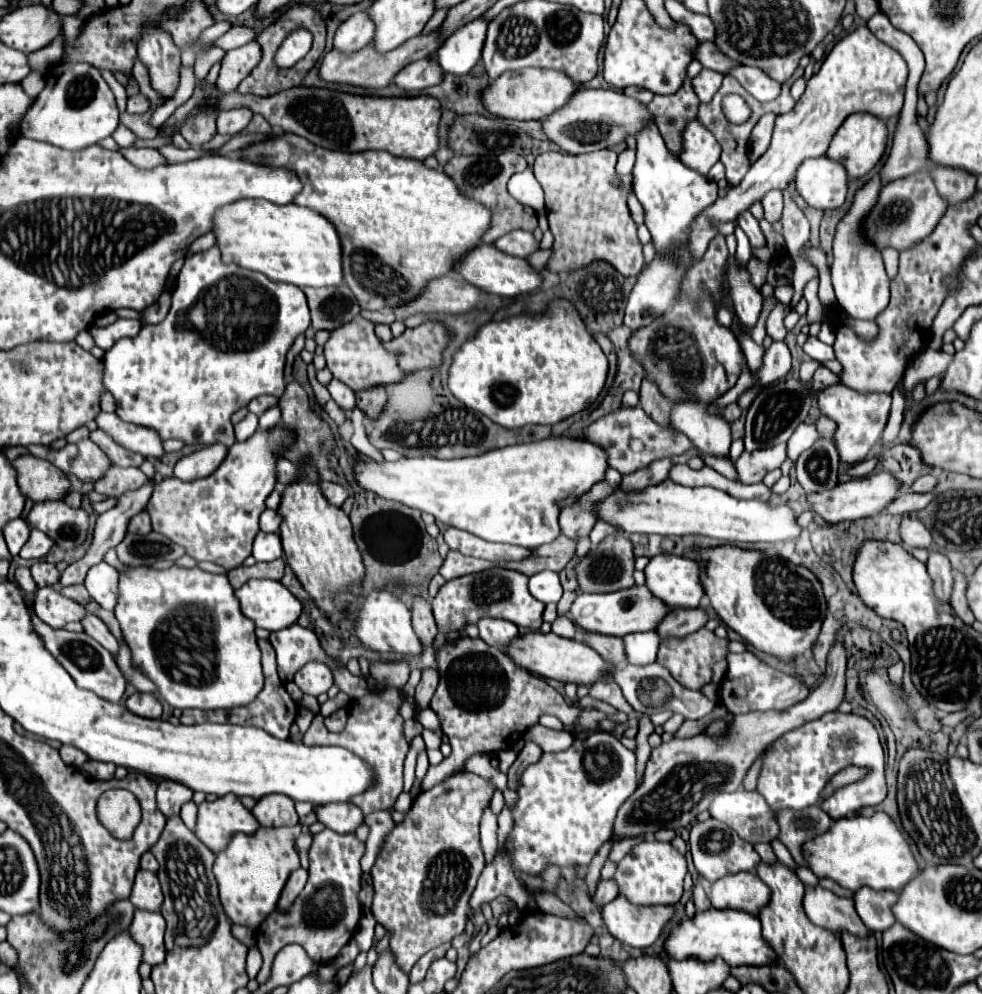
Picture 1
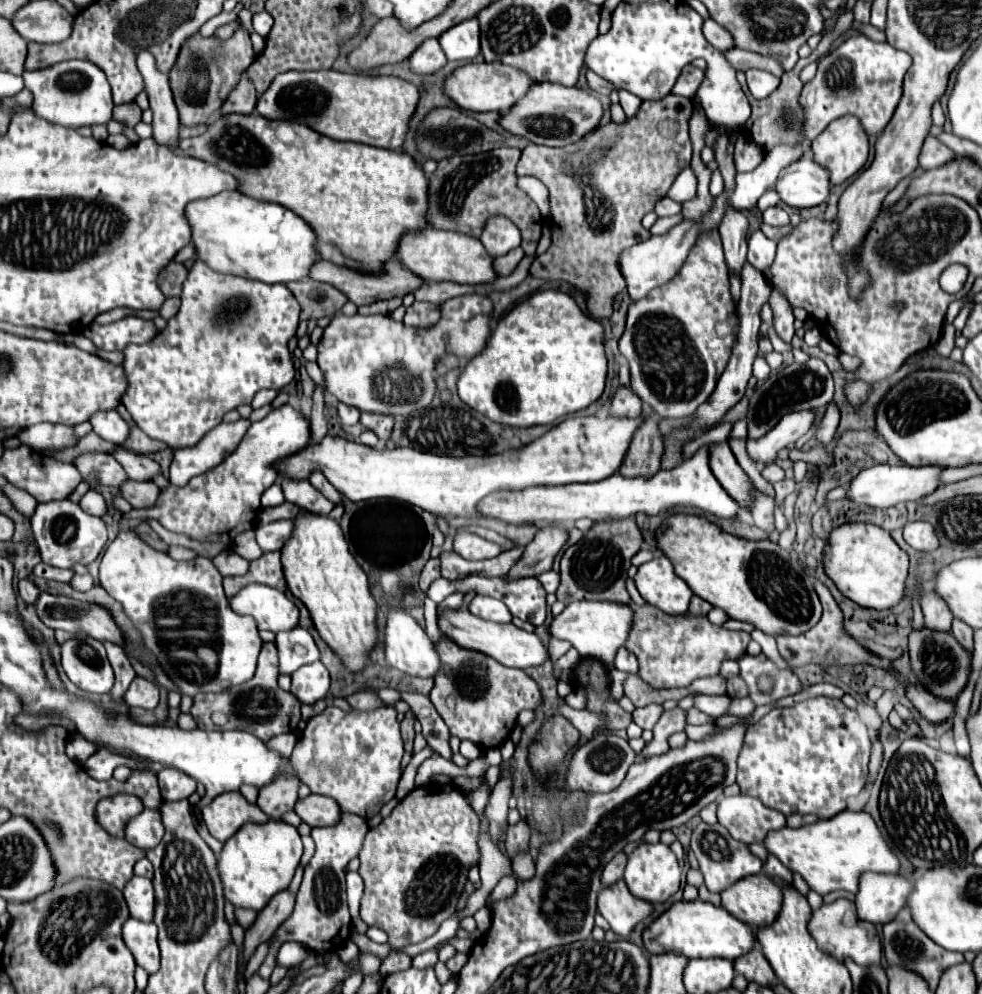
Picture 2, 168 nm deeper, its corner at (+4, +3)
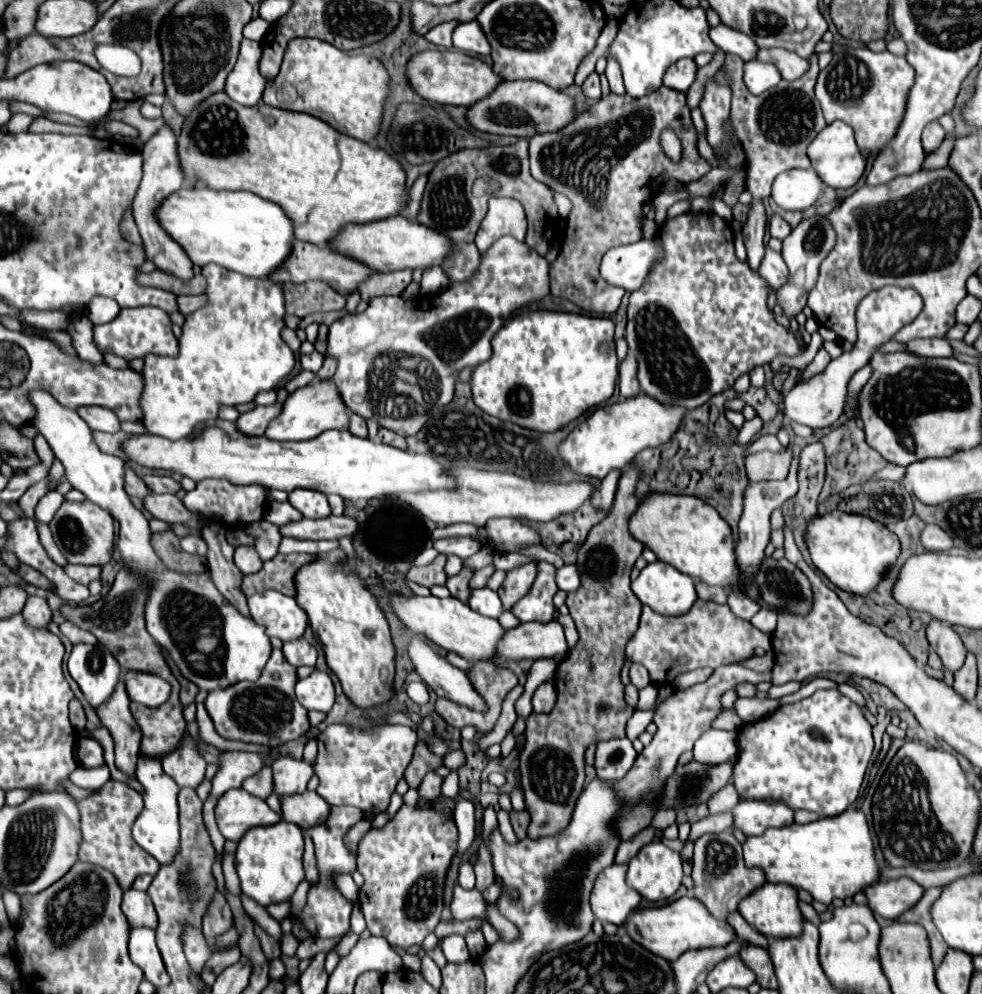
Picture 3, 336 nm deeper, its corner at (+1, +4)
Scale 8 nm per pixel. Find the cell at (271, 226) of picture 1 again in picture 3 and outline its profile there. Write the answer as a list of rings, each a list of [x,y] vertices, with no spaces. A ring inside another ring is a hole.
[[[196,187],[196,189],[180,189],[164,199],[164,205],[160,213],[160,225],[168,229],[168,235],[188,253],[190,261],[194,265],[208,265],[216,263],[230,271],[242,273],[246,277],[268,277],[274,267],[282,265],[292,249],[292,221],[284,215],[284,211],[272,203],[266,201],[250,191],[216,191],[208,187]]]

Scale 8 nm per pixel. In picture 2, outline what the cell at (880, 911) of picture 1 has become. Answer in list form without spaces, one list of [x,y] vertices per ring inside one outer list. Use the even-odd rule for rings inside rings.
[[[873,874],[861,876],[861,886],[855,896],[857,914],[863,922],[885,924],[891,922],[905,906],[913,884],[899,874]]]

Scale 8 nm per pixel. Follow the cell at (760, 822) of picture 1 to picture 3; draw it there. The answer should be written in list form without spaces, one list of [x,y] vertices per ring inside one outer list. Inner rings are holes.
[[[740,801],[734,809],[734,827],[744,835],[762,835],[768,827],[794,823],[794,811],[786,805],[766,805],[760,801]]]

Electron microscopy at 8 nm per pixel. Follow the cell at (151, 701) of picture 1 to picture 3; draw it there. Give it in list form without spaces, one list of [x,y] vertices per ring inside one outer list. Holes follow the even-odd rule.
[[[128,671],[124,675],[126,691],[130,695],[130,701],[142,703],[146,707],[158,707],[170,697],[170,685],[162,677],[156,677],[152,673],[142,671]]]

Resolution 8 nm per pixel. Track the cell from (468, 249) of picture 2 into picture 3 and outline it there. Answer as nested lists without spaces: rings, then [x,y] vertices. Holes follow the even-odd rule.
[[[402,215],[386,217],[384,221],[372,221],[368,225],[348,225],[332,245],[328,245],[336,253],[352,257],[372,271],[400,271],[400,269],[416,269],[416,267],[430,267],[440,265],[442,259],[448,255],[452,241],[426,225],[420,225],[412,219]]]

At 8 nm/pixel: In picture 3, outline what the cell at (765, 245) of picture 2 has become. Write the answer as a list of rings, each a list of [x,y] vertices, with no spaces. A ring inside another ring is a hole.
[[[770,247],[766,249],[766,257],[762,259],[758,273],[772,285],[772,289],[780,289],[780,285],[784,285],[784,281],[788,281],[788,267],[786,267],[782,255],[772,251]]]

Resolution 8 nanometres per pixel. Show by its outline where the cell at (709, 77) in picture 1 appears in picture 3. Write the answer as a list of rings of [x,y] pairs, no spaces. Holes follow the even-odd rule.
[[[684,57],[684,59],[680,59],[668,67],[668,73],[664,73],[662,83],[666,87],[678,89],[678,91],[688,91],[688,87],[696,79],[696,71],[698,71],[698,67],[696,67],[694,59]]]

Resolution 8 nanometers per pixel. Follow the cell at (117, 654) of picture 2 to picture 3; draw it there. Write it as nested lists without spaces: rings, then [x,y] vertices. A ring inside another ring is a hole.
[[[120,681],[112,699],[98,709],[98,717],[114,737],[116,767],[128,777],[136,779],[136,761],[140,757],[140,729],[128,705],[130,705],[130,699],[128,699],[126,687],[124,687],[124,681]]]

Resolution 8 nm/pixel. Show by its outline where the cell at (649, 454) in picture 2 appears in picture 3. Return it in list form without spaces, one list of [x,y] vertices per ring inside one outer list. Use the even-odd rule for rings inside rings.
[[[630,465],[618,483],[616,499],[612,505],[610,515],[592,527],[588,533],[586,543],[578,551],[578,569],[582,573],[582,587],[568,593],[568,609],[570,615],[578,627],[580,639],[574,649],[566,653],[566,657],[558,663],[556,673],[554,673],[554,687],[558,693],[556,705],[550,713],[540,715],[540,713],[530,713],[526,719],[526,745],[524,751],[520,753],[520,775],[522,775],[522,789],[526,795],[526,809],[532,815],[532,823],[528,827],[528,837],[554,837],[568,825],[572,819],[572,809],[576,805],[576,797],[580,795],[580,789],[584,789],[584,753],[590,745],[608,741],[608,739],[618,739],[624,737],[624,727],[626,721],[632,717],[634,709],[626,705],[624,701],[624,685],[620,681],[620,669],[624,665],[624,649],[626,643],[632,639],[632,635],[638,629],[638,619],[642,611],[640,599],[632,593],[630,589],[630,573],[640,557],[644,545],[636,541],[628,533],[628,519],[638,507],[638,499],[634,497],[634,487],[638,481],[640,473],[634,465]]]

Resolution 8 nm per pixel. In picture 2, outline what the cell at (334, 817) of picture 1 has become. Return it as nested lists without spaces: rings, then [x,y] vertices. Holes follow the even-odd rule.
[[[309,794],[295,804],[295,812],[309,826],[335,826],[341,818],[341,808],[329,796]]]

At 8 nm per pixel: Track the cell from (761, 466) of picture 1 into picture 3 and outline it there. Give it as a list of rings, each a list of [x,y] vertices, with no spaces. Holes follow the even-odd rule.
[[[882,287],[866,295],[858,309],[856,309],[856,321],[858,321],[858,339],[852,345],[850,351],[842,353],[838,359],[832,359],[824,373],[818,373],[816,377],[810,377],[808,381],[798,383],[786,397],[784,397],[784,415],[788,421],[810,425],[812,429],[818,427],[830,427],[844,409],[846,395],[848,395],[848,381],[852,375],[862,369],[874,351],[888,343],[896,331],[900,331],[904,325],[912,323],[916,315],[922,311],[922,297],[914,289],[902,289],[902,287]]]

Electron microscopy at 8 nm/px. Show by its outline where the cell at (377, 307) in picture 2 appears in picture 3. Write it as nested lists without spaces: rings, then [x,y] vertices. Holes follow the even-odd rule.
[[[392,271],[392,273],[372,273],[366,281],[360,283],[360,295],[364,301],[370,301],[378,295],[400,295],[412,281],[412,271]]]

